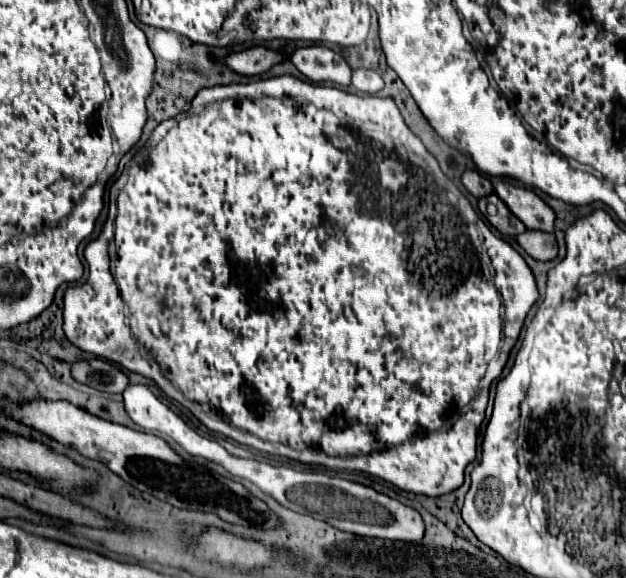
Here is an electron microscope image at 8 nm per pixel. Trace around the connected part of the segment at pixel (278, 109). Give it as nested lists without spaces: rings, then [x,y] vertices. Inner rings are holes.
[[[283,75],[263,83],[233,83],[201,89],[191,105],[191,111],[193,113],[181,113],[163,121],[155,129],[163,137],[147,141],[145,147],[135,153],[129,163],[123,189],[119,195],[110,192],[109,214],[103,231],[85,247],[89,279],[83,285],[69,287],[65,291],[63,331],[67,339],[81,351],[93,353],[153,379],[171,399],[177,399],[183,407],[187,407],[207,429],[223,433],[237,443],[255,447],[264,454],[321,465],[331,470],[365,472],[393,483],[402,491],[429,497],[439,497],[459,489],[463,485],[465,467],[477,457],[477,437],[485,419],[489,387],[500,378],[509,353],[517,343],[523,321],[539,299],[535,277],[525,259],[481,221],[469,199],[451,179],[443,175],[437,159],[405,125],[393,99],[381,99],[375,95],[361,97],[337,87],[311,85],[293,75]],[[112,238],[117,245],[115,277],[109,269],[108,244]]]

